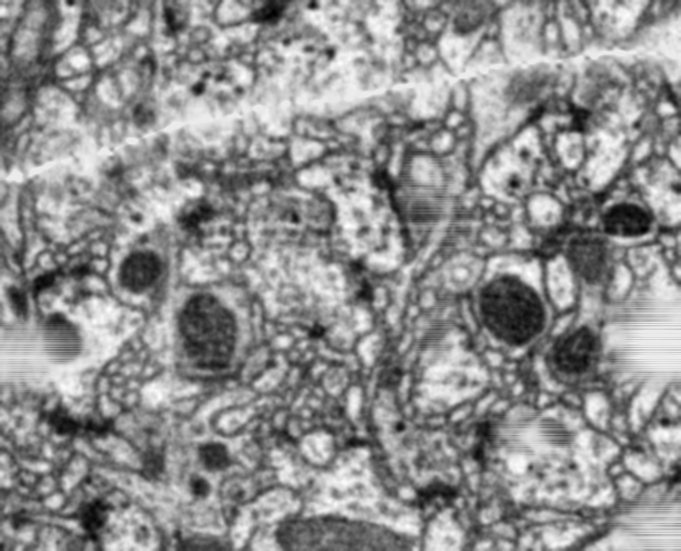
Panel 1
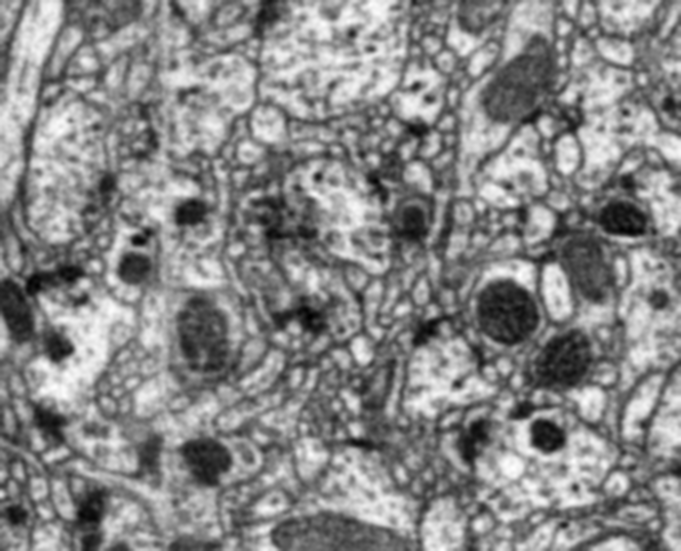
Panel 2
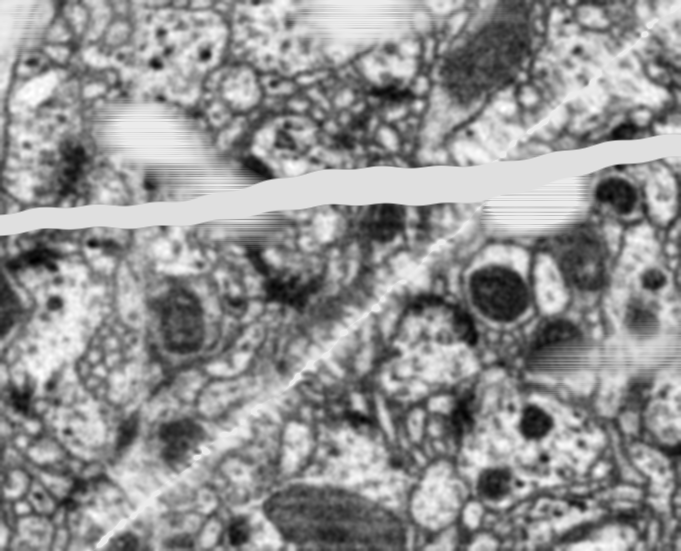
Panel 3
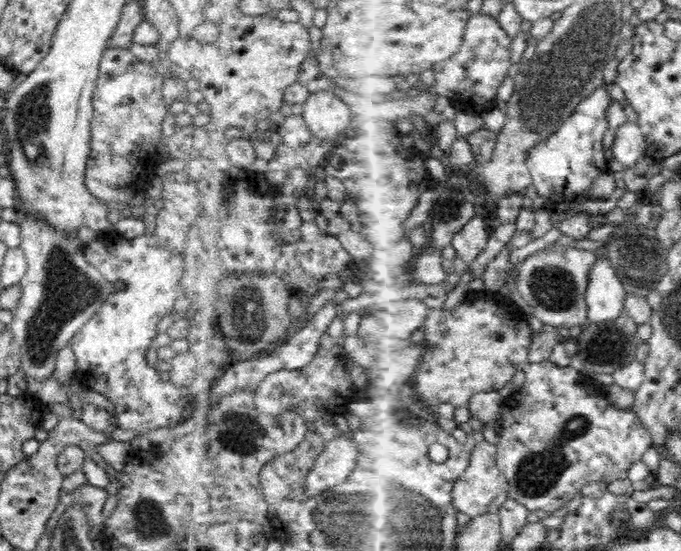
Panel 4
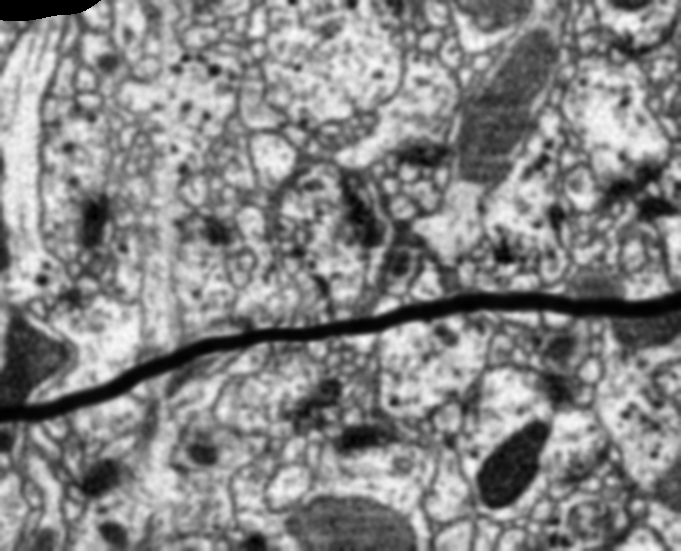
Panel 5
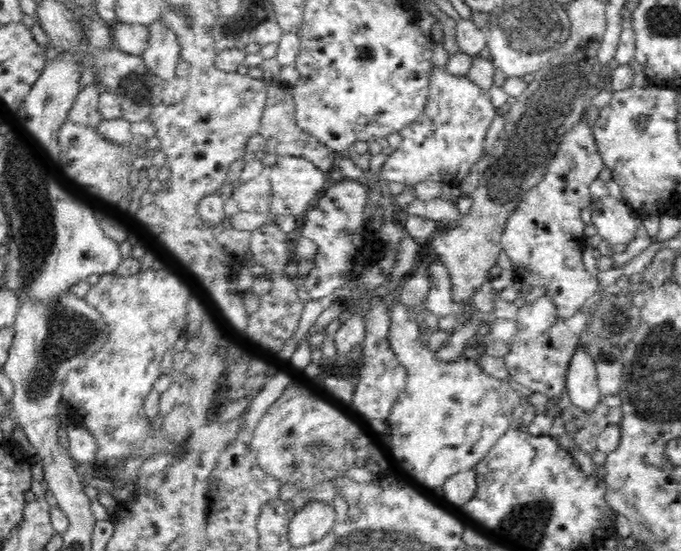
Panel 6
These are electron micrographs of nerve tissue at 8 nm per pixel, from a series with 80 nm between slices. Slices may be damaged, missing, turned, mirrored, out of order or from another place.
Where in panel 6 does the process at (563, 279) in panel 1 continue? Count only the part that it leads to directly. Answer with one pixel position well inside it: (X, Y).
(583, 390)

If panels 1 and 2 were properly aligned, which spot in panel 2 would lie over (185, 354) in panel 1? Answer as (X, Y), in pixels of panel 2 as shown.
(179, 355)

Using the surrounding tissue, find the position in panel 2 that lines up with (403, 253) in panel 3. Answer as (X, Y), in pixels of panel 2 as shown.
(424, 261)

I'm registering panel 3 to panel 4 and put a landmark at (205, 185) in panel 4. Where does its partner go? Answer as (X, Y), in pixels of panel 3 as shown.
(128, 179)

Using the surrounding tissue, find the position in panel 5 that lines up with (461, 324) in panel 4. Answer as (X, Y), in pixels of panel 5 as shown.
(416, 331)

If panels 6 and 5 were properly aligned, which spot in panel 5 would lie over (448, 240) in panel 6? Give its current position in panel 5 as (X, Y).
(427, 223)

